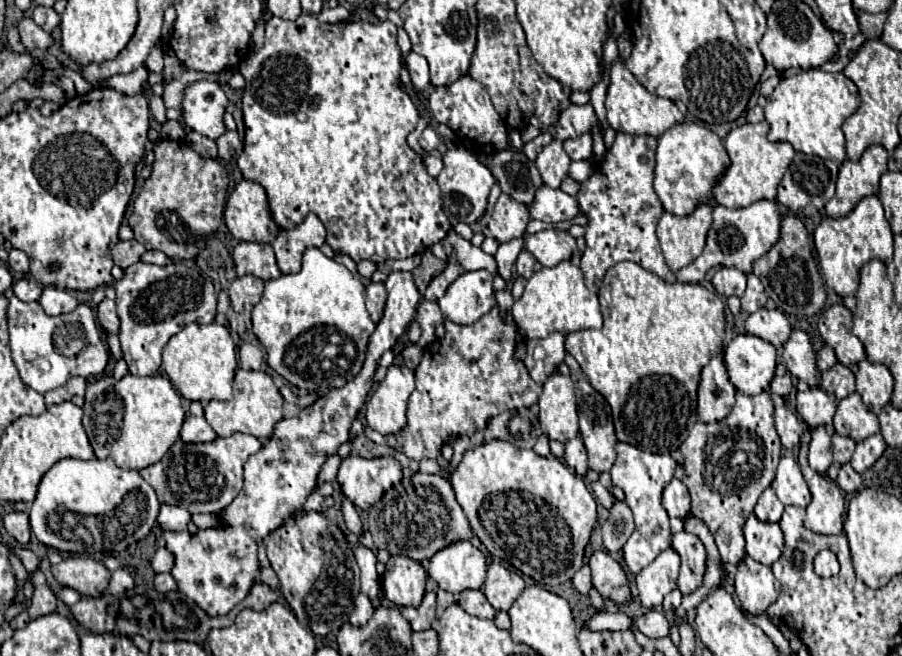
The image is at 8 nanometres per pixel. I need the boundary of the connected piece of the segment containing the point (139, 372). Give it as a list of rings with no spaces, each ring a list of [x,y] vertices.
[[[136,262],[134,266],[126,268],[124,278],[116,282],[116,306],[118,306],[118,316],[120,316],[120,344],[122,344],[124,360],[128,364],[128,372],[134,376],[152,376],[160,370],[162,348],[166,346],[170,336],[180,332],[188,322],[198,322],[198,324],[214,322],[216,292],[214,292],[212,282],[206,282],[198,270],[182,262],[172,262],[166,266]]]

